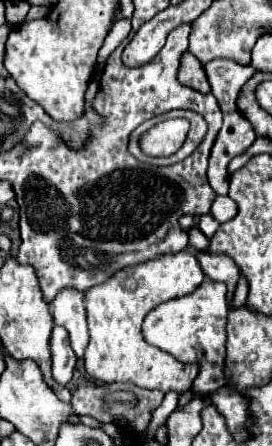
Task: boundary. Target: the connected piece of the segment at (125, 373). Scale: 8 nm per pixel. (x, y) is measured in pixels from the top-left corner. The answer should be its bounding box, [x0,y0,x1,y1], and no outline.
[83,250,205,394]

